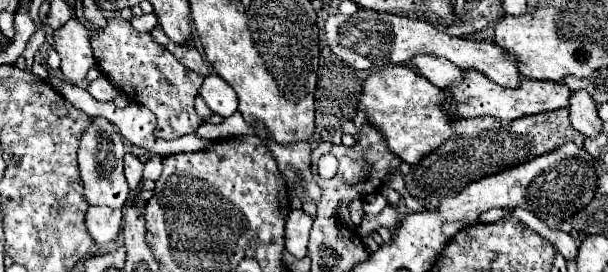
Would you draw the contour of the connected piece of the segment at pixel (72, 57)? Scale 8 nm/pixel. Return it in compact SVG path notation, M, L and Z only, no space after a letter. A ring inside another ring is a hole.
M70 18L60 30L54 32L54 50L62 58L62 74L70 84L82 84L88 70L94 66L88 30Z

